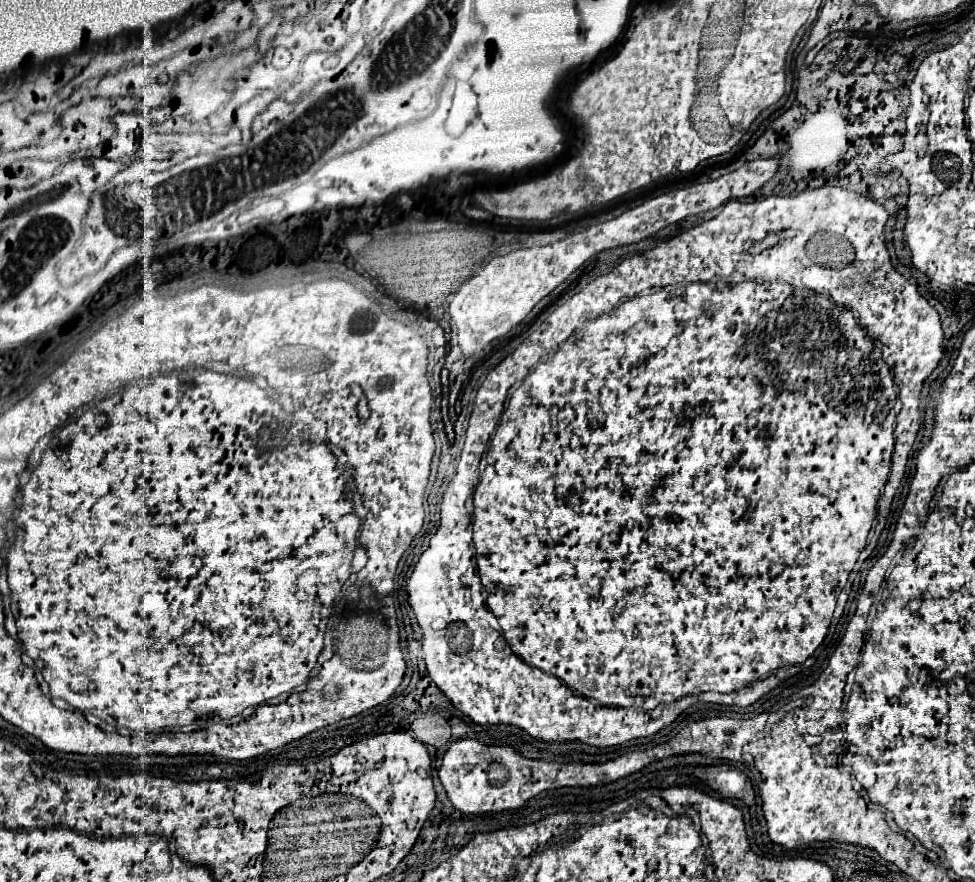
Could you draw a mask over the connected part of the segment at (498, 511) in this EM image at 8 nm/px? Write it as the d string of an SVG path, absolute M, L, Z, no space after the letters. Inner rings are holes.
M824 185L824 187L818 187L818 189L808 189L808 191L800 193L798 197L778 197L778 195L770 195L770 197L766 197L766 199L752 201L752 203L728 201L716 217L712 217L710 221L702 221L700 225L696 225L696 227L692 227L690 231L684 231L684 233L672 237L670 241L664 241L664 243L657 245L658 243L653 244L652 238L648 238L639 243L621 247L625 249L626 253L624 253L623 249L620 250L622 252L622 254L620 254L622 255L622 260L618 265L610 270L605 270L604 262L599 261L590 273L582 275L578 284L573 287L574 289L564 293L562 297L544 310L527 328L528 336L518 345L518 349L516 349L514 353L510 353L500 365L496 365L496 367L488 373L488 377L484 379L482 387L477 391L476 401L474 401L474 407L470 415L470 423L468 423L466 431L464 449L462 449L462 455L460 455L458 461L458 469L456 469L456 477L452 477L452 481L450 481L450 485L448 485L448 489L446 489L446 493L444 493L444 497L442 497L442 503L440 503L440 527L438 527L436 535L430 539L430 547L420 555L420 561L416 563L416 567L414 567L414 571L412 571L410 579L408 579L410 605L412 605L414 613L416 613L418 625L422 627L422 637L424 637L422 651L424 651L424 661L426 661L428 675L430 675L430 679L440 687L440 691L454 703L456 709L460 709L462 713L466 713L472 721L476 721L476 723L480 723L480 725L486 725L486 723L490 723L490 721L494 721L494 723L512 723L512 725L518 725L520 729L528 731L532 737L546 739L546 741L572 741L572 739L578 739L578 741L590 743L590 745L594 745L594 747L612 747L612 745L626 743L626 741L630 741L630 739L648 737L648 735L656 733L658 729L662 729L664 725L668 725L670 721L674 721L674 719L676 719L688 705L692 705L696 699L708 701L708 703L713 704L748 707L748 705L752 705L756 699L760 699L764 693L768 693L772 687L776 687L776 685L781 684L794 675L807 672L811 668L816 661L818 652L820 649L823 650L822 647L820 647L814 653L814 649L824 641L830 621L832 621L832 624L830 625L829 633L834 633L835 636L836 626L843 615L853 583L853 580L848 580L846 584L848 573L852 571L852 567L854 567L853 574L861 570L864 561L872 554L877 545L880 531L884 529L884 527L874 528L872 535L870 535L872 539L868 538L866 545L866 537L868 537L868 533L870 533L872 521L876 519L876 505L878 505L880 521L886 521L886 515L890 513L892 497L896 495L896 489L898 489L898 485L900 485L900 481L902 481L902 477L904 477L906 459L908 459L908 453L910 453L910 449L912 449L912 445L914 445L914 439L916 439L916 433L918 433L918 427L920 427L921 423L919 399L922 381L934 371L934 367L938 365L938 361L942 359L942 353L944 353L944 351L942 351L942 325L940 325L938 311L916 291L916 285L914 285L914 283L908 283L908 281L892 267L892 263L890 263L890 255L888 255L886 245L884 245L884 223L886 223L886 219L888 219L888 211L886 211L880 203L870 201L870 199L858 195L858 193L848 191L848 189L830 187L830 185ZM780 229L794 229L794 237L782 239L782 241L780 241L778 245L774 245L774 247L754 247L756 243L764 241L764 237L766 237L770 231L780 231ZM666 285L682 285L682 289L680 289L680 291L675 290L672 294L666 291ZM790 286L804 288L807 292L811 291L814 293L802 293L802 291L798 291L798 289L790 289ZM840 305L842 305L844 309L852 309L854 313L858 313L860 321L864 323L864 331L870 333L870 335L876 335L876 339L864 335L864 333L858 331L858 329L856 329L854 333L850 333L850 331L844 327L844 323L842 323L842 307L840 307ZM882 355L884 355L884 360L887 364L894 364L894 367L892 367L892 371L894 371L894 385L900 389L900 395L898 395L898 397L900 397L900 401L902 401L902 409L900 409L898 417L896 417L896 413L894 413L896 393L894 393L894 387L892 387L890 369L884 365ZM470 495L472 495L472 499L474 499L474 513L472 513L472 515L474 515L474 517L472 517L472 521L474 521L474 541L472 541L470 513L468 513L468 509L466 509L466 499L468 499ZM478 571L480 571L482 583L480 583ZM482 585L486 587L490 609L488 609L486 599L484 599L484 595L482 595ZM492 613L500 619L498 623L500 623L502 629L506 631L506 641L508 641L508 645L506 645L502 633L496 631L496 629L490 625L490 619L494 617ZM646 701L648 701L648 709L654 709L658 703L670 703L670 701L672 701L672 703L662 709L662 715L660 715L660 717L654 719L654 717L650 717L648 713L642 713L642 711L646 711ZM618 707L638 707L638 709L642 709L642 711L618 709Z

